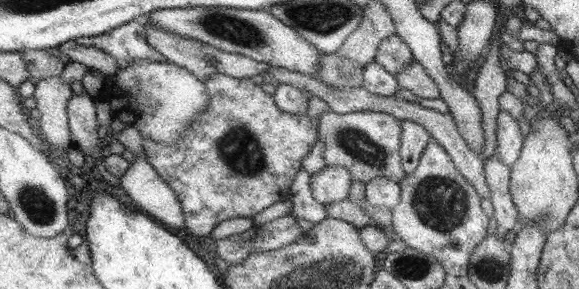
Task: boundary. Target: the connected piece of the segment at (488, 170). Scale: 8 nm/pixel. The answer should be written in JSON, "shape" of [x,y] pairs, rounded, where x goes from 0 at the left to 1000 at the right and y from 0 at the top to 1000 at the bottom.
{"shape":[[[853,516],[853,526],[838,554],[832,585],[845,664],[843,689],[851,716],[850,747],[858,775],[853,810],[869,830],[876,799],[893,789],[896,758],[896,734],[886,709],[877,657],[881,574],[867,567]]]}

